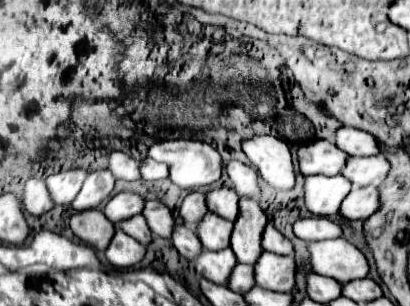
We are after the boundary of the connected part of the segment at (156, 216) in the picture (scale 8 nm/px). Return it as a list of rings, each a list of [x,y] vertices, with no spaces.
[[[157,200],[155,202],[147,202],[145,210],[143,210],[143,216],[147,218],[147,224],[149,224],[153,234],[163,236],[163,238],[171,238],[173,226],[175,226],[175,218],[173,218],[173,212],[165,204],[161,204]]]

